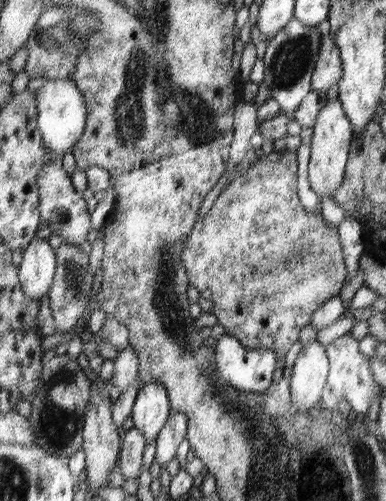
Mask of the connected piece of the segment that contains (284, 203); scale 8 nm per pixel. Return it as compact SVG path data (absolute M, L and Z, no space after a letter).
M274 149L270 154L256 157L245 167L241 175L237 175L229 185L222 189L210 210L202 217L202 221L198 221L198 229L193 229L190 232L190 241L186 241L186 269L190 269L190 284L198 289L202 297L212 301L214 307L212 307L211 315L215 315L218 318L226 334L230 334L240 340L240 343L246 348L268 348L268 350L276 352L278 367L276 367L273 375L273 378L276 379L282 376L286 362L285 357L290 345L294 341L298 341L300 327L310 323L312 313L318 307L321 307L326 300L340 295L342 286L349 281L346 279L346 263L344 261L344 251L342 251L338 237L338 227L327 225L322 213L320 213L320 209L316 209L311 213L306 211L305 207L302 207L301 199L298 199L298 193L296 193L296 181L298 181L296 169L298 169L296 150L278 151Z

